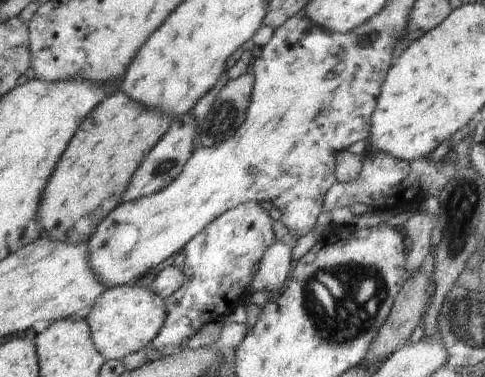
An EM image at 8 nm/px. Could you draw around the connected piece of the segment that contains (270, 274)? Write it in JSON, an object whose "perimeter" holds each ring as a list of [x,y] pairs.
{"perimeter":[[[276,239],[265,250],[259,269],[252,277],[249,289],[252,294],[257,293],[257,291],[277,293],[283,283],[287,281],[287,277],[289,277],[292,248],[293,245]]]}

